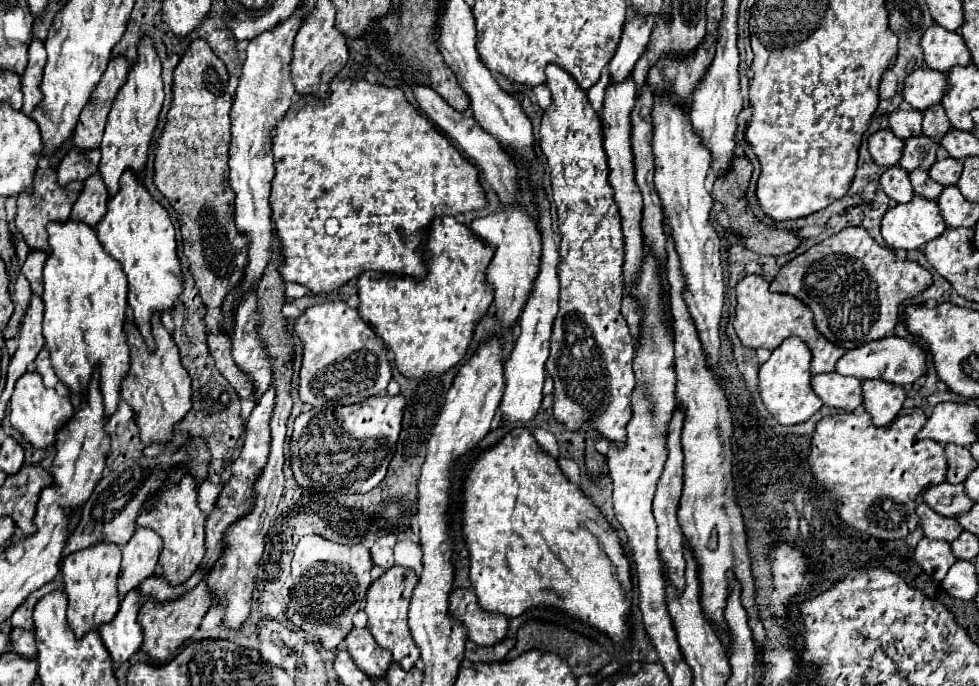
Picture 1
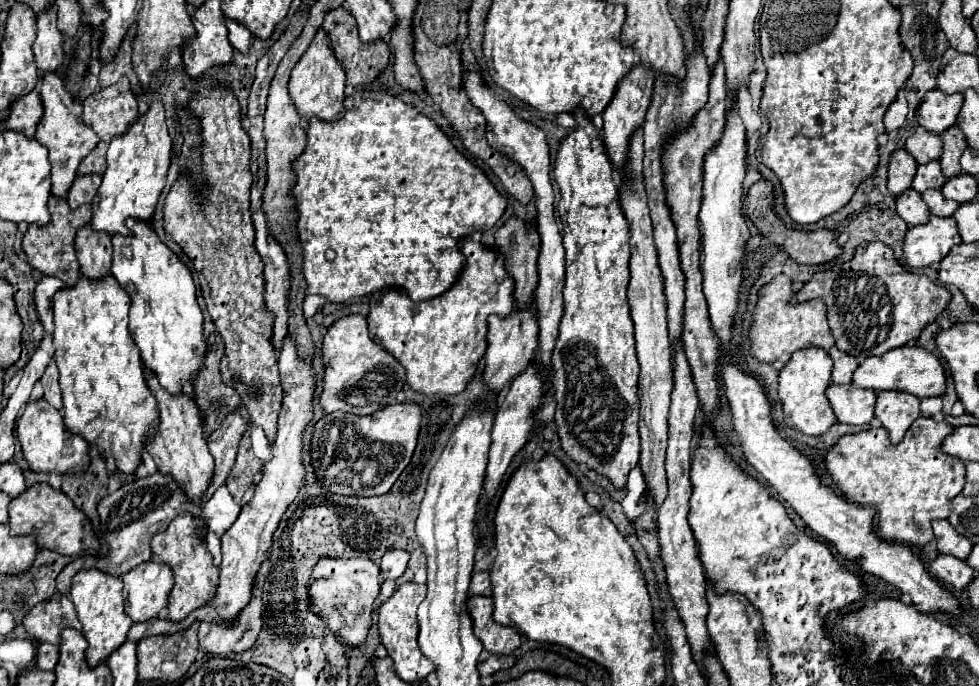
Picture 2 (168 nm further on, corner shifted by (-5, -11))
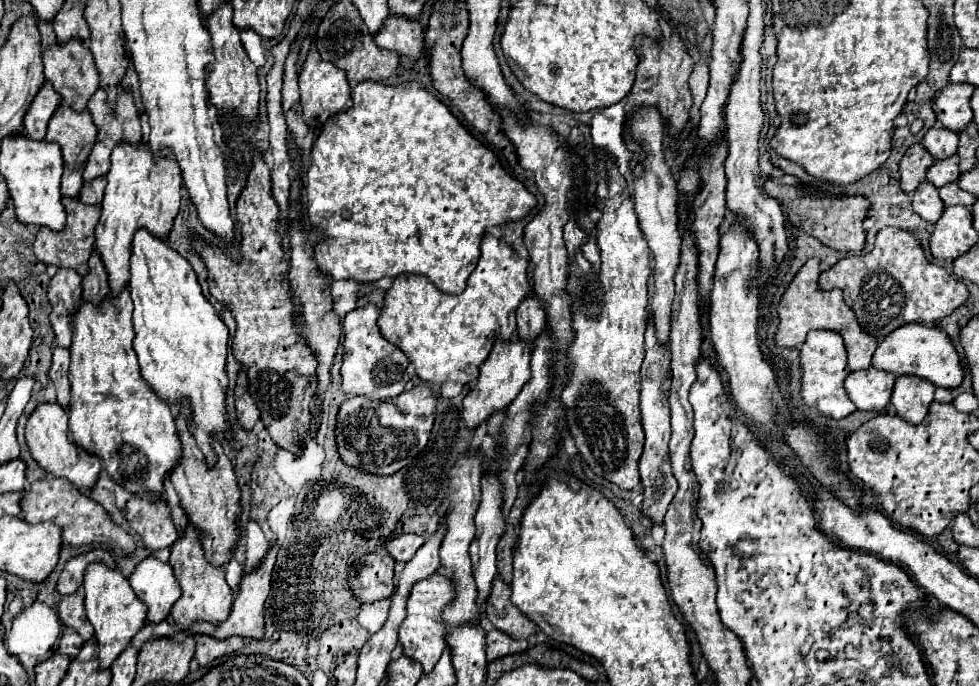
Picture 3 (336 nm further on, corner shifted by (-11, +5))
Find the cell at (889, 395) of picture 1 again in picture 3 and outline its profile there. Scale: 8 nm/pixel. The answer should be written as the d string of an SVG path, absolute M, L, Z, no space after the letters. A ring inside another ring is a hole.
M899 376L891 394L891 406L903 420L919 424L933 402L933 394L935 386L929 380L919 376Z

